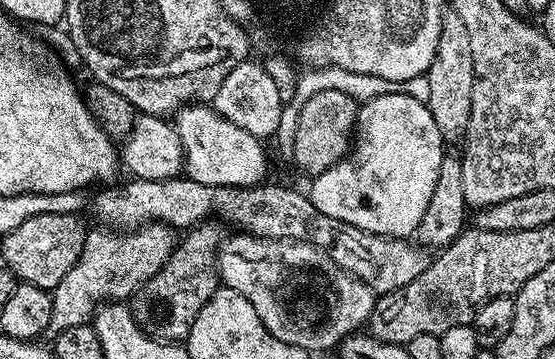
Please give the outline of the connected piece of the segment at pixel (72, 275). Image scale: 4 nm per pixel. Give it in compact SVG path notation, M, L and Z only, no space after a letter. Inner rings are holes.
M154 223L141 225L132 231L118 231L108 227L90 228L85 234L85 243L75 267L59 279L52 289L53 306L51 307L51 323L45 328L44 336L52 339L67 331L67 327L79 327L92 322L96 312L106 303L125 303L133 293L155 271L171 259L177 248L178 234L167 225Z

